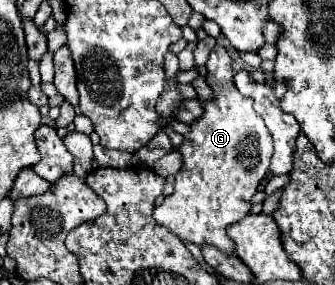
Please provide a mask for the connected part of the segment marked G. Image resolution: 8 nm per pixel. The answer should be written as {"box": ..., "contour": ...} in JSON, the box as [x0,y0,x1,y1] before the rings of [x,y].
{"box":[154,44,272,256],"contour":[[[216,44],[210,52],[210,60],[206,62],[208,68],[208,82],[214,90],[214,102],[204,104],[204,116],[192,124],[192,130],[184,136],[184,144],[178,146],[178,150],[184,156],[184,166],[176,174],[174,192],[164,198],[162,204],[154,210],[154,220],[168,228],[174,236],[178,236],[182,242],[192,242],[196,246],[214,246],[220,252],[228,256],[236,256],[234,242],[226,234],[226,228],[242,218],[246,218],[252,210],[252,196],[256,194],[264,174],[268,172],[270,158],[272,158],[272,136],[264,124],[264,120],[256,114],[252,108],[252,100],[248,96],[242,96],[234,86],[234,72],[232,72],[232,58],[228,50],[220,44]]]}

